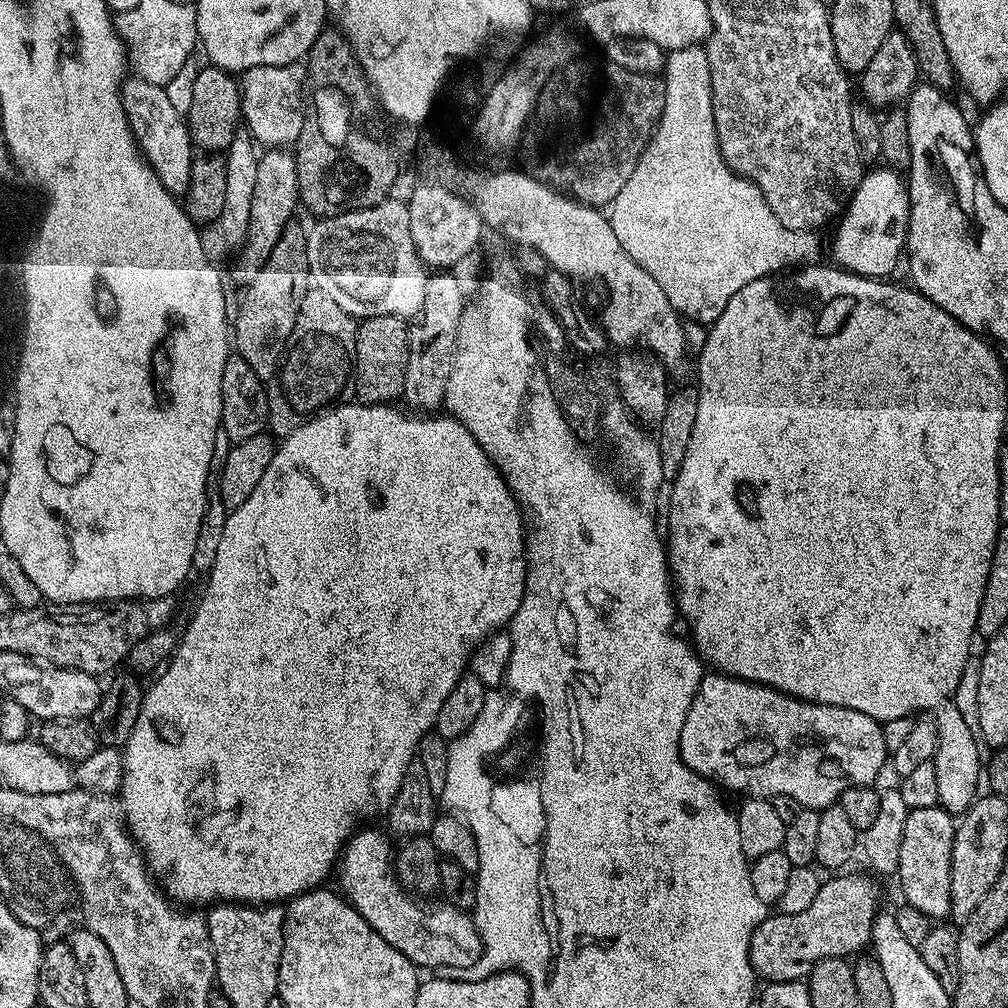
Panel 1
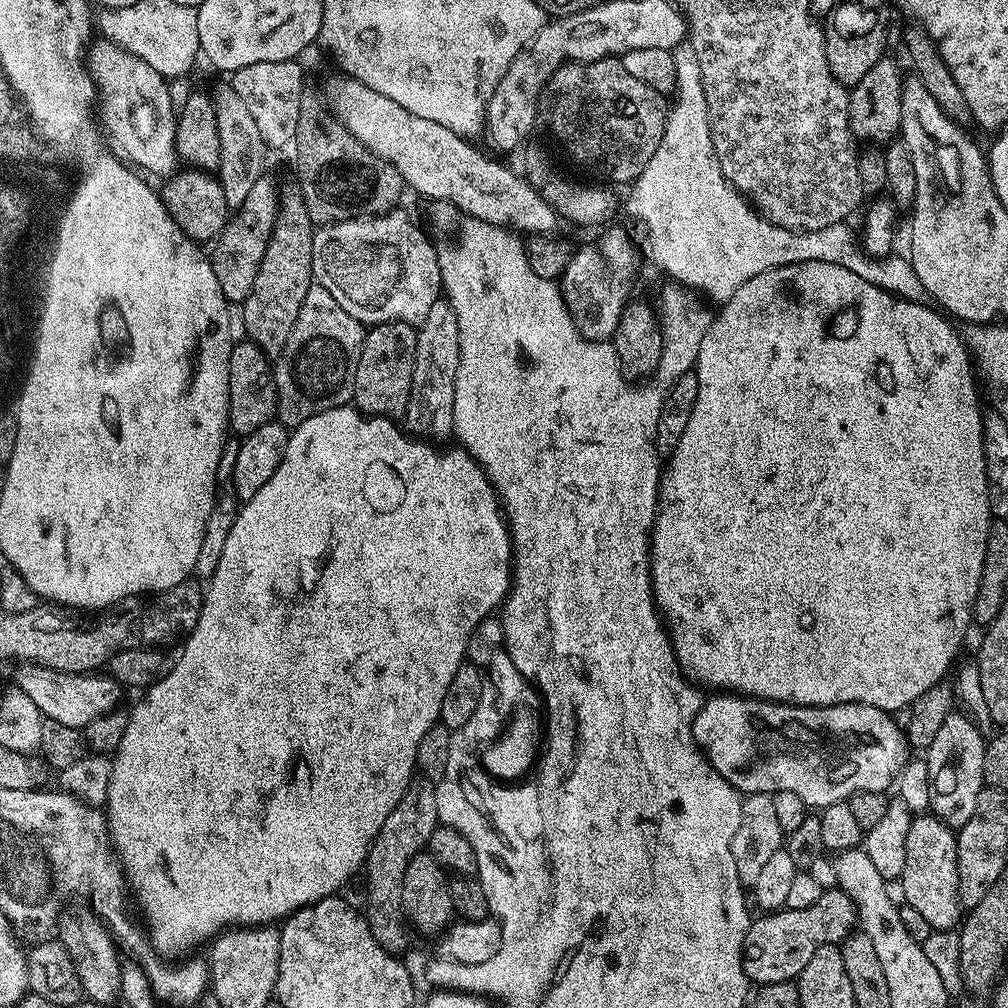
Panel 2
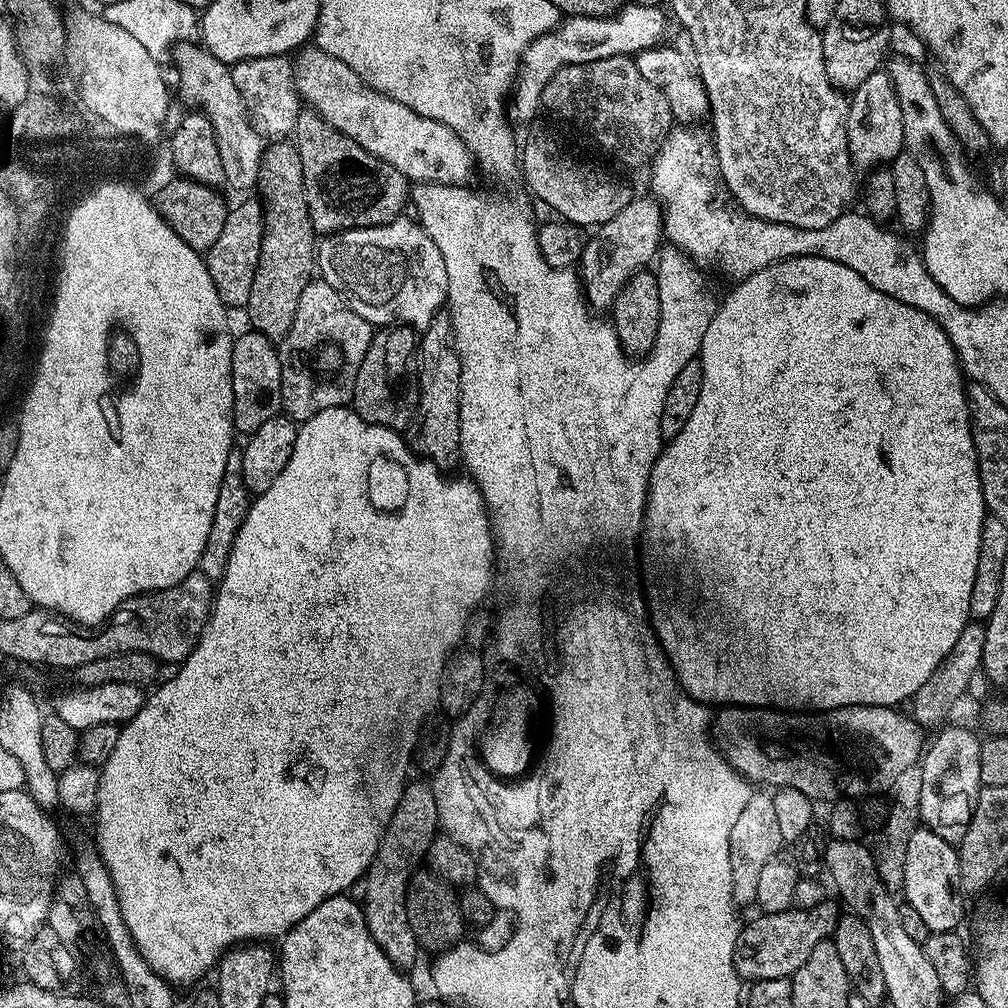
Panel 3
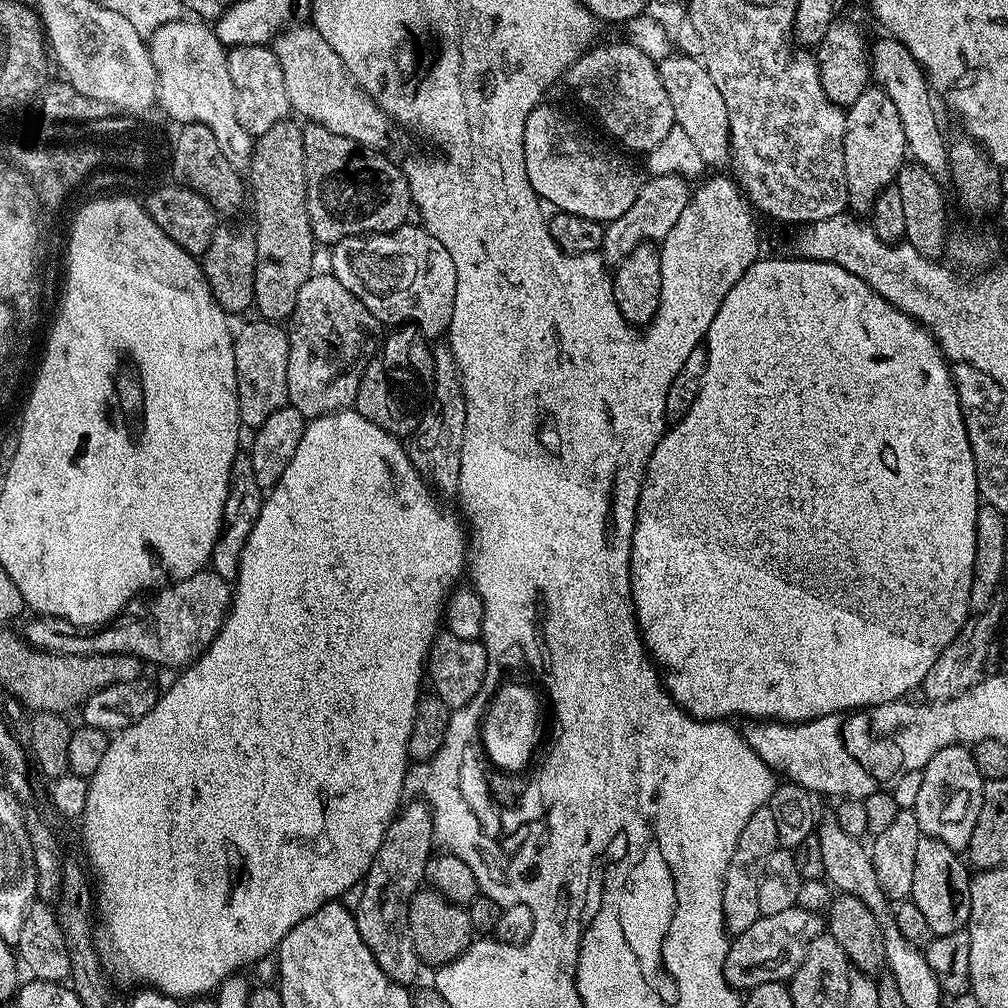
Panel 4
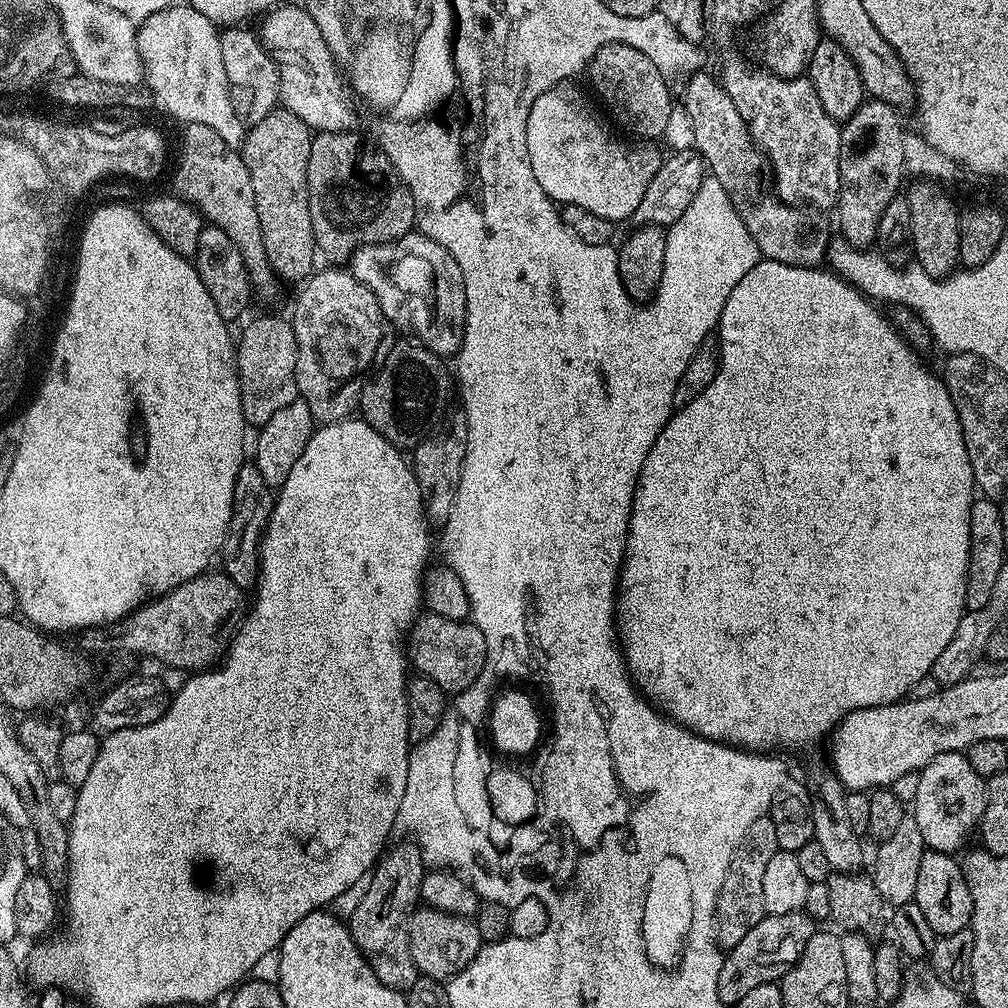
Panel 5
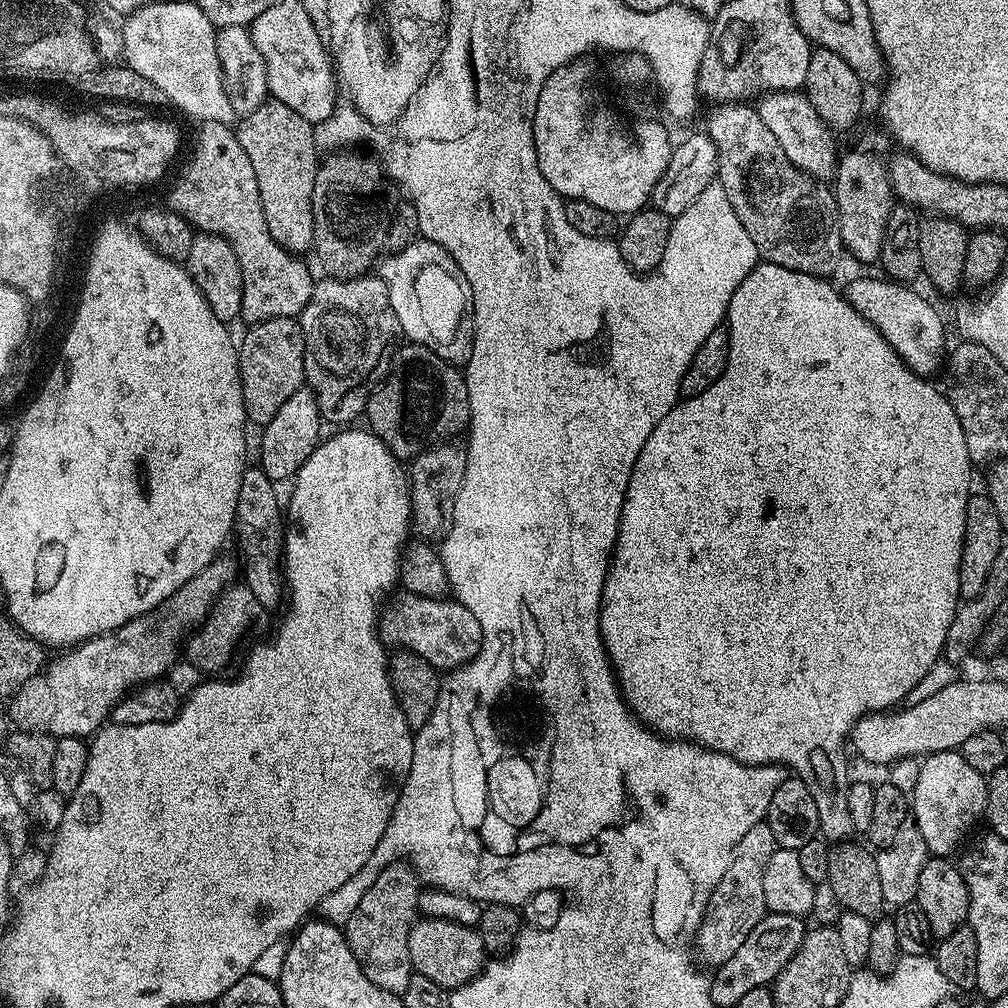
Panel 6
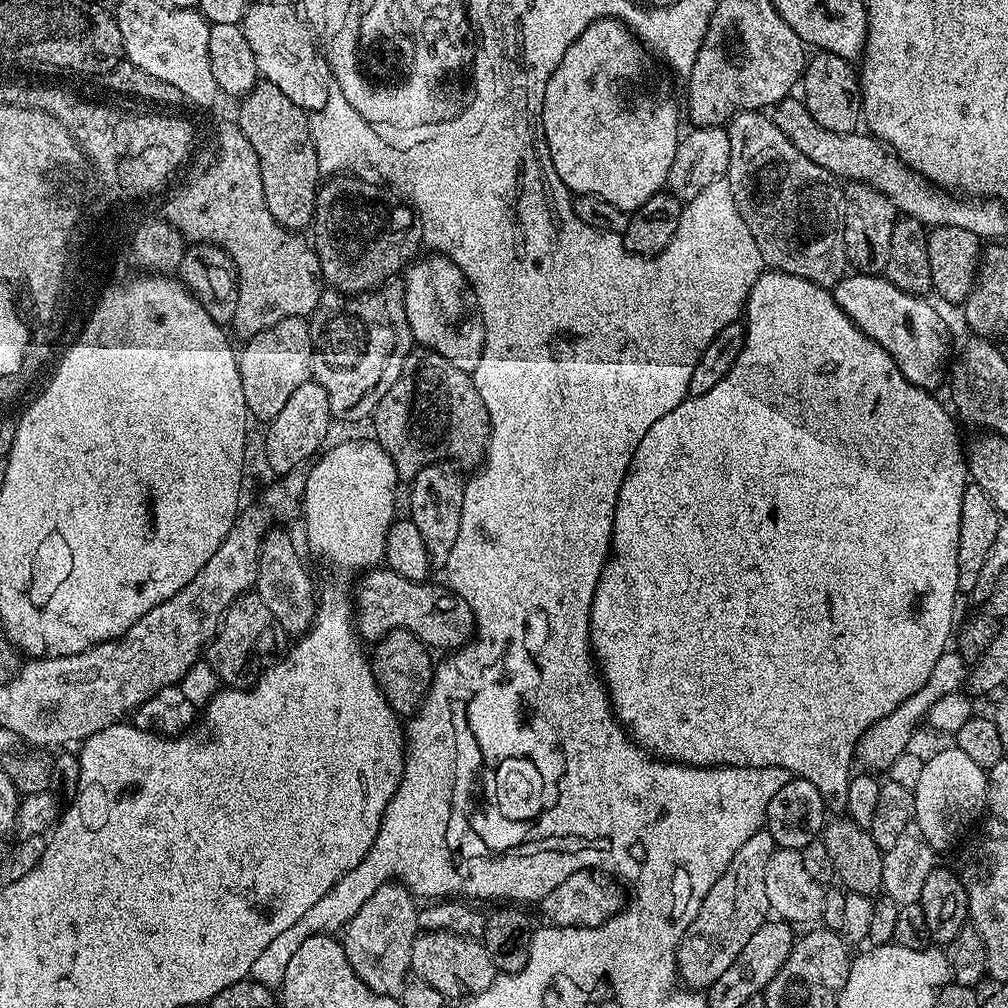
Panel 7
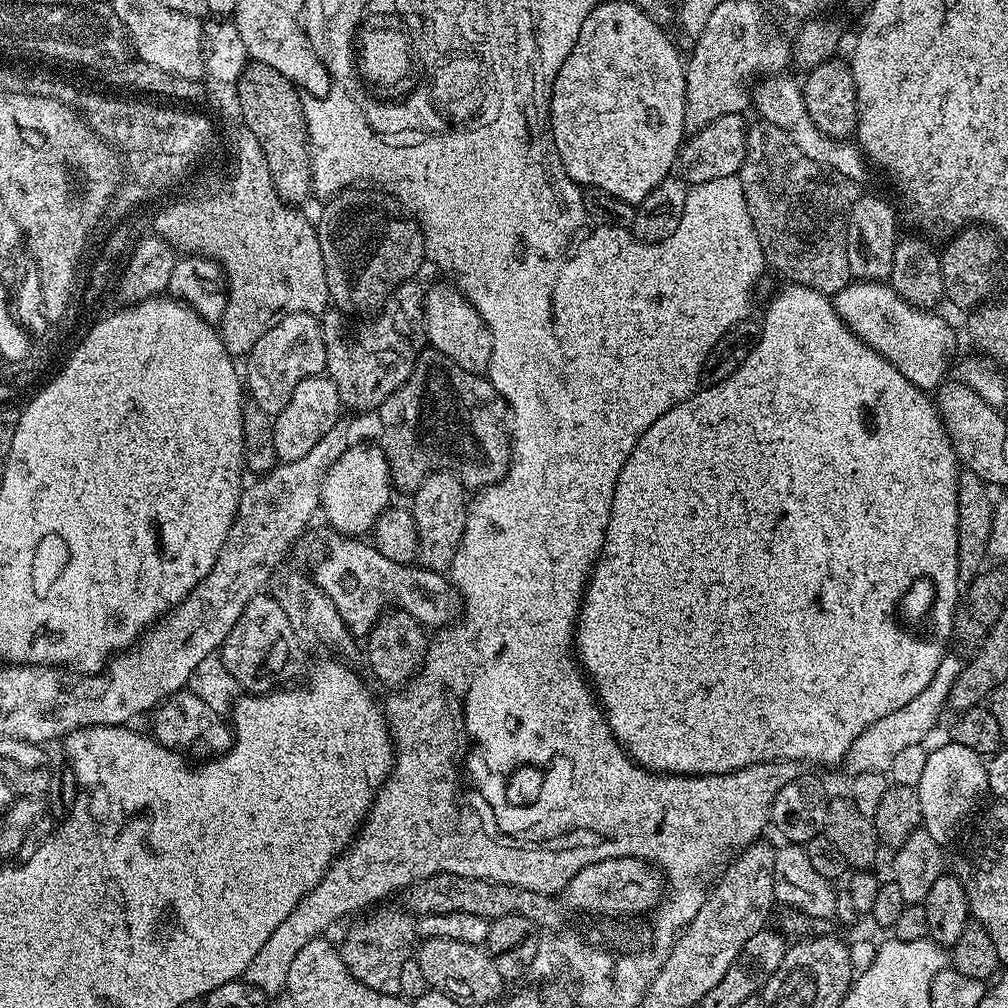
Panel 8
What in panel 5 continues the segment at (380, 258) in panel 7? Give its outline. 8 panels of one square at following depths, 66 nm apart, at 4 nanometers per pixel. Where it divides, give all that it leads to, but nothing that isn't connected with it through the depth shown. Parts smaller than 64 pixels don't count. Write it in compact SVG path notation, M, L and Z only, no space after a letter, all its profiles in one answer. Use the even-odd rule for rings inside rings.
M359 131L317 132L310 146L310 166L308 167L308 201L310 202L310 222L314 226L316 247L329 256L329 261L344 262L357 248L367 244L386 244L413 231L416 224L416 207L410 190L400 181L400 175L383 147L363 140Z

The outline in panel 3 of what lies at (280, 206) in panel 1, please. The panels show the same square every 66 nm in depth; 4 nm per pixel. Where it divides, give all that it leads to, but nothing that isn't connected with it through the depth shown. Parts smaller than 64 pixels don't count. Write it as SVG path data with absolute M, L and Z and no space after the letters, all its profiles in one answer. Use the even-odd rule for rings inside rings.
M249 198L246 202L229 207L226 226L222 226L222 235L206 253L210 282L214 282L218 298L222 298L222 302L229 309L243 309L250 302L250 286L254 286L254 274L258 270L258 254L263 233L264 209L261 201Z

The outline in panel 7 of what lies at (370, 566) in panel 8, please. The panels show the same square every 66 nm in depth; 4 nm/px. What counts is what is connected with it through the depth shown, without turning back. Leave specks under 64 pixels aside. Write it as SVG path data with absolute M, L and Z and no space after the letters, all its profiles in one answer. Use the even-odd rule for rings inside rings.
M377 566L365 571L361 576L364 577L361 578L360 585L356 588L356 596L354 592L354 623L361 641L375 642L396 628L405 628L432 650L437 650L436 648L455 650L473 639L476 622L470 606L464 598L459 597L443 583L432 585L431 582L411 581L410 578L400 577L387 566Z

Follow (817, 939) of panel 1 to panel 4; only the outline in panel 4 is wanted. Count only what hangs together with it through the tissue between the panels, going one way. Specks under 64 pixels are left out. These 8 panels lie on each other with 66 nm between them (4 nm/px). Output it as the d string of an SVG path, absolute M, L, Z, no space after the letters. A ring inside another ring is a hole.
M794 907L781 910L778 914L760 915L741 936L729 943L726 954L726 982L731 988L747 990L754 986L762 986L762 982L788 982L802 966L802 958L806 958L806 950L810 950L810 942L825 931L826 920L819 912Z

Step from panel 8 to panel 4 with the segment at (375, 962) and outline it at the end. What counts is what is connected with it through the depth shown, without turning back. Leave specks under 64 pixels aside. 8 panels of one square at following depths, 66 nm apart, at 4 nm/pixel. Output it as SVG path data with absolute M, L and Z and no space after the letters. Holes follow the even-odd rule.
M416 798L413 804L405 803L401 807L386 830L386 838L382 838L382 846L378 846L378 854L362 881L362 891L354 909L358 934L362 934L362 942L370 946L374 962L382 966L395 984L412 986L422 971L408 933L408 901L425 883L426 862L433 852L432 810L423 799Z

